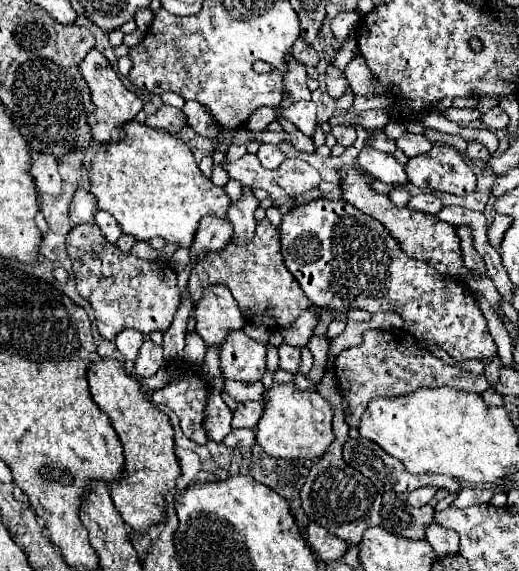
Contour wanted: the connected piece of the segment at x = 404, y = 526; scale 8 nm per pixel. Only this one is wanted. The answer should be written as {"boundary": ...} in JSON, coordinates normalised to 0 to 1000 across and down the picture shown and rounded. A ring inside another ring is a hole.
{"boundary":[[[755,876],[732,893],[736,921],[763,925],[763,939],[809,946],[821,935],[821,925],[836,914],[836,890],[829,883],[798,890],[775,876]]]}

